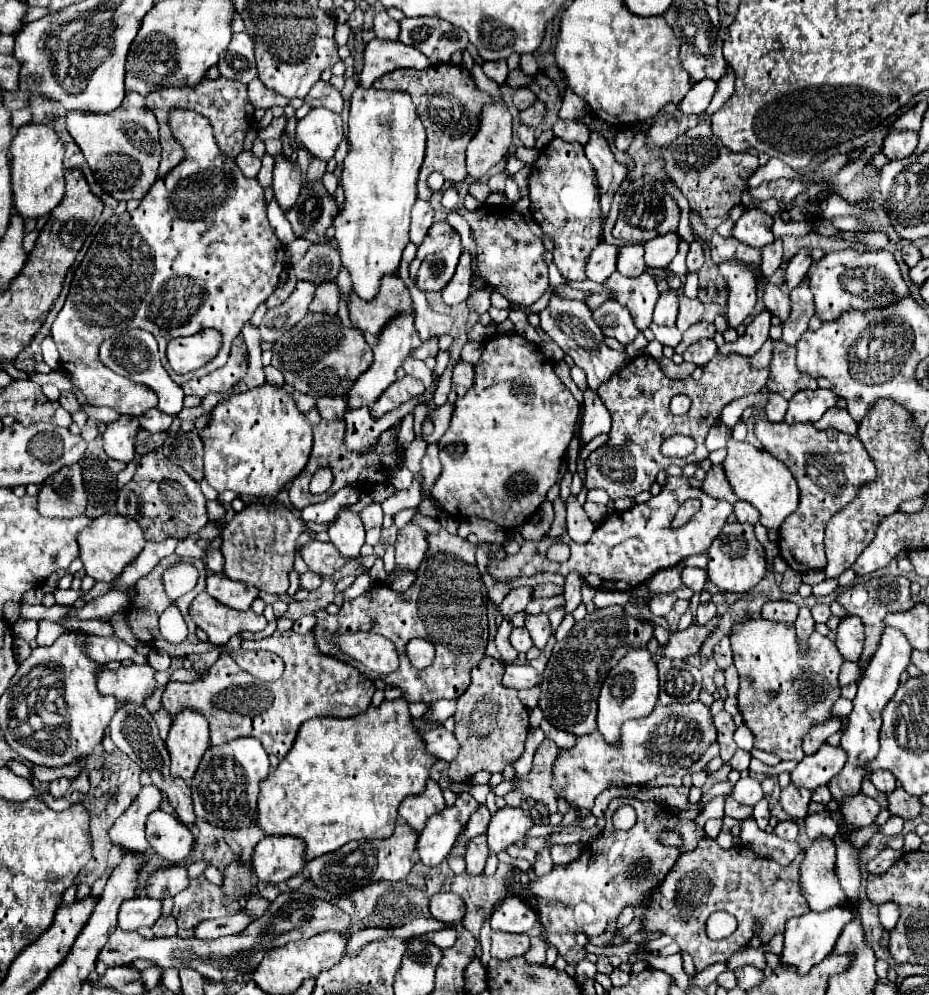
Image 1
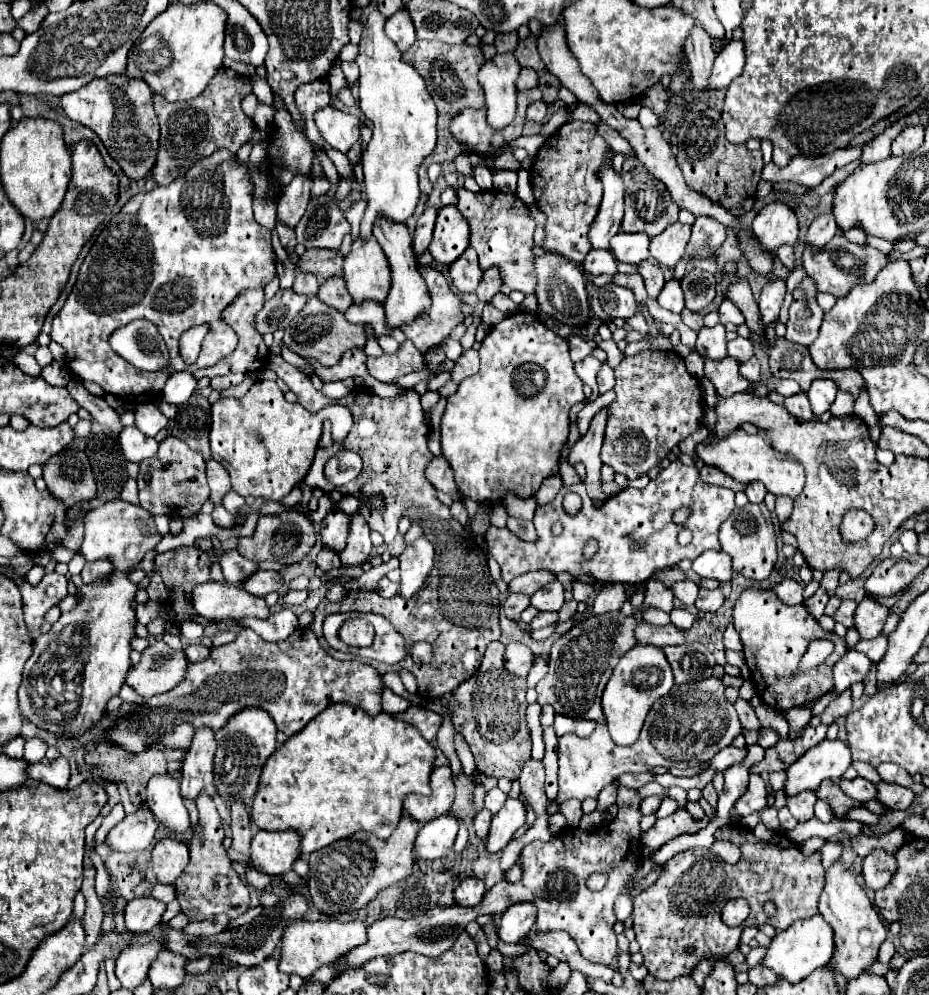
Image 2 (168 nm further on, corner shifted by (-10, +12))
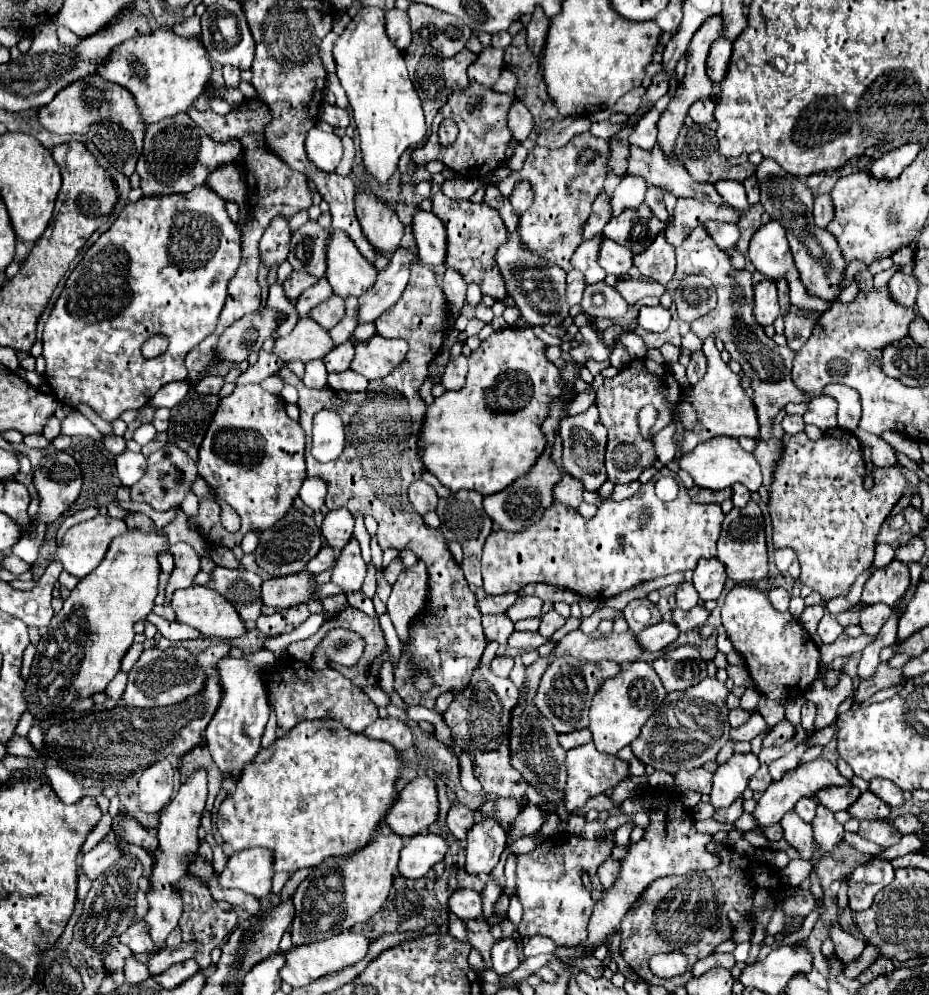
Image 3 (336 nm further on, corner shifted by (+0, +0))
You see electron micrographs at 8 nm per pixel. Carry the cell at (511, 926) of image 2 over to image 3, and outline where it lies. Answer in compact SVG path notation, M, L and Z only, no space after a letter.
M504 938L494 944L492 948L492 970L498 974L508 974L520 966L518 954L516 954L516 942L512 938Z

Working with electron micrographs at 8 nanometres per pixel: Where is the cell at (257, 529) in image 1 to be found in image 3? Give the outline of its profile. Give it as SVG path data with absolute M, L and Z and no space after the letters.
M298 510L290 512L288 516L284 516L276 526L260 532L258 540L260 542L258 542L258 550L256 550L256 562L272 578L302 572L306 568L306 564L322 548L320 530L314 524L314 518L308 516L308 514L304 514L304 512L298 512Z

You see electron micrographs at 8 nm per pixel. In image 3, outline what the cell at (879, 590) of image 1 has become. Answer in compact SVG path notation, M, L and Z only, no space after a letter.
M894 558L888 566L874 570L872 576L866 580L862 590L862 602L864 604L886 602L894 606L904 596L908 586L910 586L910 570L906 564Z

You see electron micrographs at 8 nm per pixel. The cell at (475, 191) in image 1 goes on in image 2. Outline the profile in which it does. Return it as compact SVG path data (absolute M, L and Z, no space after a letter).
M462 154L460 158L456 158L454 160L454 166L456 166L456 170L458 170L458 174L462 174L462 176L472 176L472 164L470 164L470 158L468 158L468 154Z

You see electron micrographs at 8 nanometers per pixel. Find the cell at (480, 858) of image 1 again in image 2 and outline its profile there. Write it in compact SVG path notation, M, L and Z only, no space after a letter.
M486 808L480 814L476 814L476 818L474 818L474 830L476 830L478 838L486 840L488 830L490 830L490 820L492 820L492 814Z

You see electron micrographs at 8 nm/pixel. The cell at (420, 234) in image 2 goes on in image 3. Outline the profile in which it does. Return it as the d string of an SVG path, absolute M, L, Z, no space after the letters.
M404 248L396 250L386 270L378 272L374 286L358 298L358 324L374 322L382 312L390 310L398 302L408 284L410 264L416 260L418 258L412 252Z

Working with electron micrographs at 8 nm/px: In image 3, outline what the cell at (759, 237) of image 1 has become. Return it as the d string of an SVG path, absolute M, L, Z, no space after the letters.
M772 220L772 222L768 222L766 226L762 226L762 228L754 234L754 238L752 238L752 242L750 242L750 252L748 252L748 256L750 256L752 264L756 266L756 270L762 272L764 276L774 278L774 280L784 278L784 280L788 282L788 286L790 286L790 302L792 302L794 306L800 306L800 308L804 308L804 310L810 310L810 312L814 312L816 316L822 316L822 314L832 306L832 302L822 302L822 300L810 298L810 294L806 294L806 288L802 286L802 282L800 282L800 278L798 278L798 270L794 270L790 246L788 246L788 242L786 242L786 234L784 234L784 228L780 226L780 222L774 222L774 220Z

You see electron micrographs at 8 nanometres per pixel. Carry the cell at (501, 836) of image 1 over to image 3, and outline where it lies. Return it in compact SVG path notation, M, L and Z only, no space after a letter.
M482 820L470 828L466 844L466 872L488 874L498 864L506 846L506 830L496 820Z

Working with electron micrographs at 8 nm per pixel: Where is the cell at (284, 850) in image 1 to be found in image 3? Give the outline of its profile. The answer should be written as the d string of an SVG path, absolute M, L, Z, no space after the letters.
M338 720L300 722L290 734L256 754L254 762L242 770L234 794L220 804L216 826L236 852L218 878L220 886L264 898L270 894L274 870L294 874L326 858L358 852L396 798L394 782L400 766L398 752L390 744L352 734Z

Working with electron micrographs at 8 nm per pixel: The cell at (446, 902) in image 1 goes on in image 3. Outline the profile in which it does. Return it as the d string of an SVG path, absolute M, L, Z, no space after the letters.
M456 890L448 900L448 908L460 920L482 918L482 900L476 890Z

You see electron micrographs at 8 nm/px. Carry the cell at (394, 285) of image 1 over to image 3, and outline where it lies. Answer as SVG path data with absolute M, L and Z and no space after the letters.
M332 230L326 250L326 280L340 298L362 296L376 280L376 268L358 252L354 242L340 230Z

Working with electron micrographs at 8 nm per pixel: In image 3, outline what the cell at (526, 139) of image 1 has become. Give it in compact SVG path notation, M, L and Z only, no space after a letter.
M514 100L510 110L508 110L508 126L512 130L512 136L522 142L534 128L534 120L532 120L532 114L528 112L528 108L520 102L520 100Z

